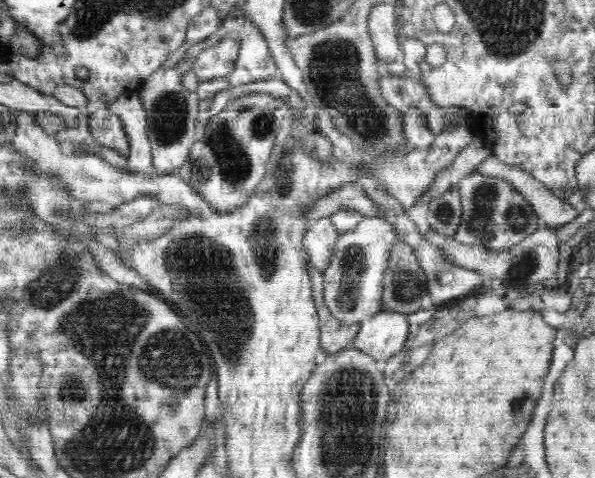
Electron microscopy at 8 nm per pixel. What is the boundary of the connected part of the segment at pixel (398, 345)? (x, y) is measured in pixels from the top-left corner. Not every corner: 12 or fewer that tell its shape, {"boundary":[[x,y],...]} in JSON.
{"boundary":[[380,310],[361,322],[352,347],[380,364],[409,343],[409,322]]}

